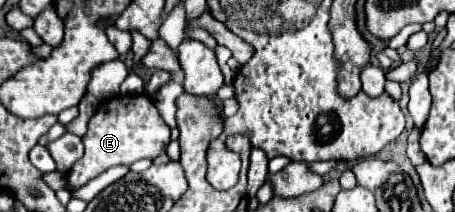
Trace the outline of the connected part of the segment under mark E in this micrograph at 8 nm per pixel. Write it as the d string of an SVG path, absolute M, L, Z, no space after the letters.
M116 96L108 102L104 102L98 112L88 122L88 132L82 138L84 142L84 156L72 166L68 174L70 192L78 190L80 186L88 184L98 174L106 172L112 166L130 166L136 160L142 158L156 158L166 152L166 146L170 144L170 128L162 120L158 108L154 102L144 96Z

